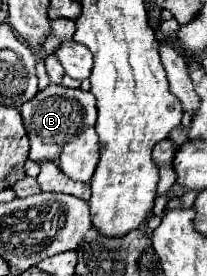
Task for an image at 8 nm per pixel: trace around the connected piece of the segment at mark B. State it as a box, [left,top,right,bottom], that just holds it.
[22,85,96,161]

